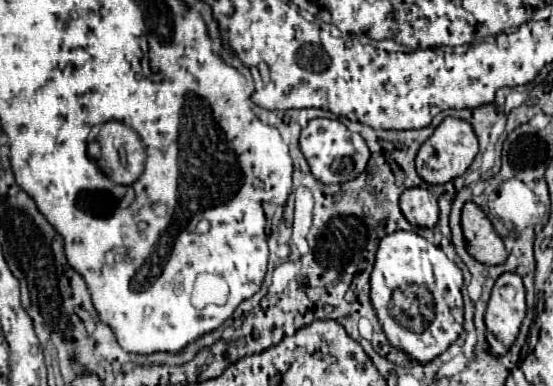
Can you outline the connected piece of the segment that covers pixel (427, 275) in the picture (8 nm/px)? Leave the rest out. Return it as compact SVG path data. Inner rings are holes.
M399 230L381 240L377 256L375 256L375 266L371 272L371 304L377 312L377 318L383 326L387 340L395 348L407 352L413 360L417 360L421 364L431 362L457 340L459 332L463 330L461 286L463 286L461 268L453 260L449 260L441 248L437 248L429 240L425 240L423 236L419 236L415 232ZM403 284L425 284L429 288L429 292L433 294L435 320L423 332L411 332L389 316L391 294L395 288L399 288Z

